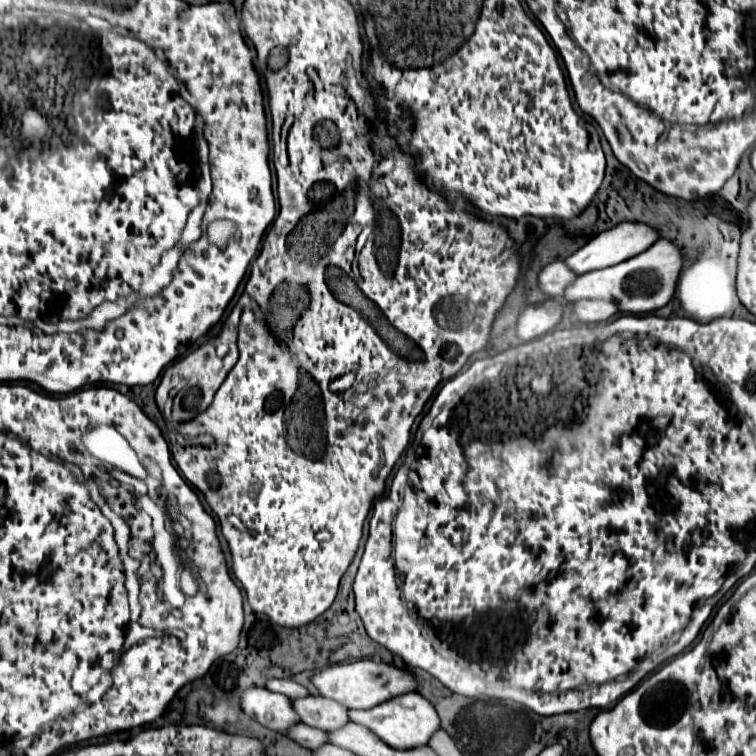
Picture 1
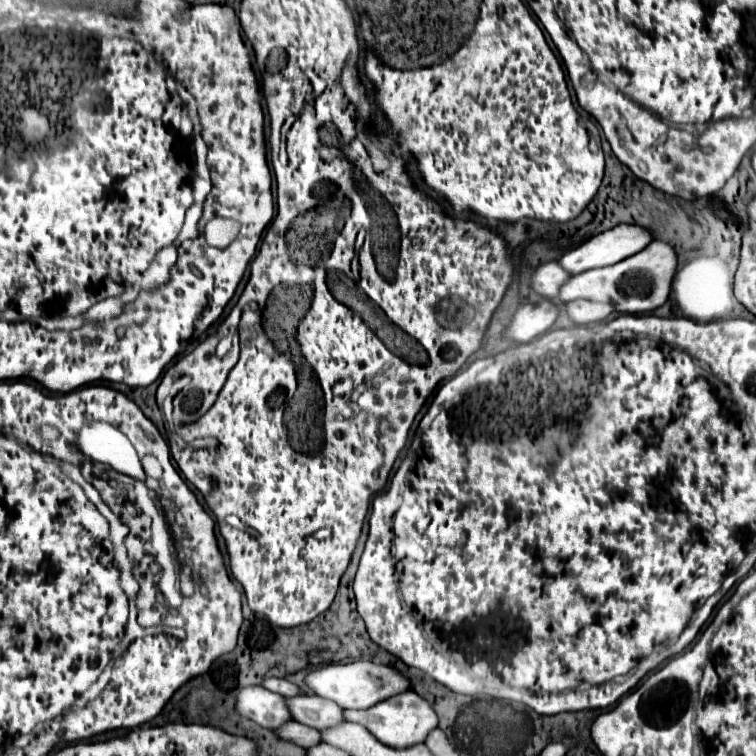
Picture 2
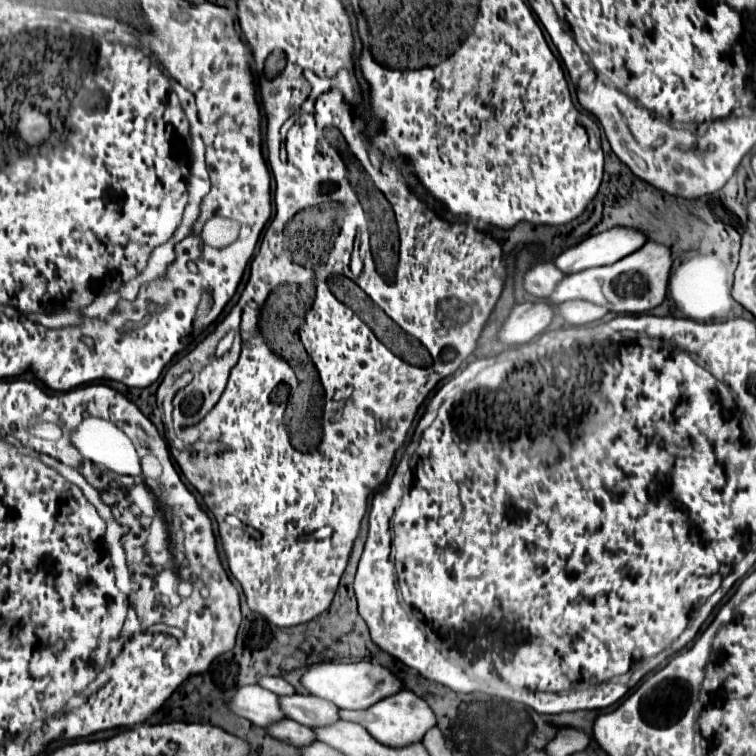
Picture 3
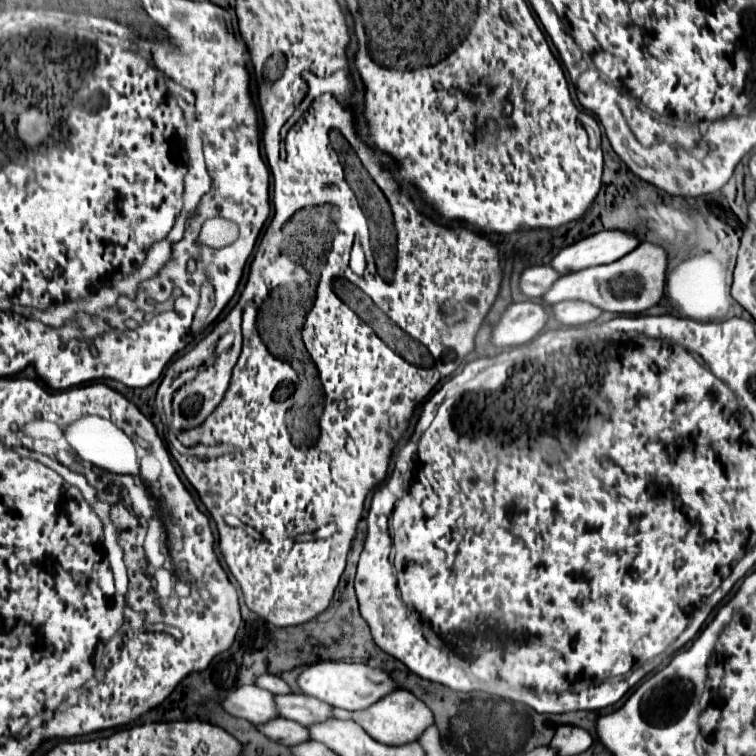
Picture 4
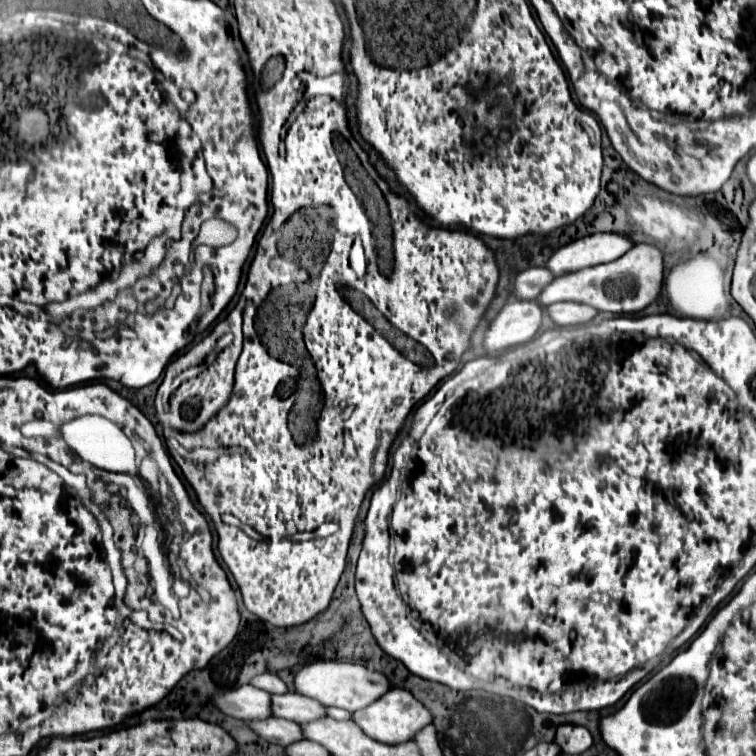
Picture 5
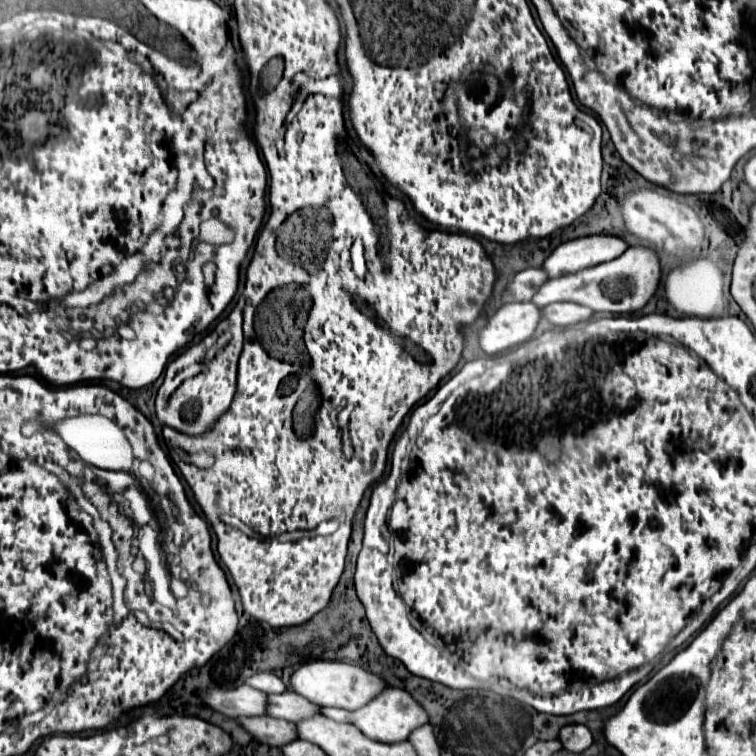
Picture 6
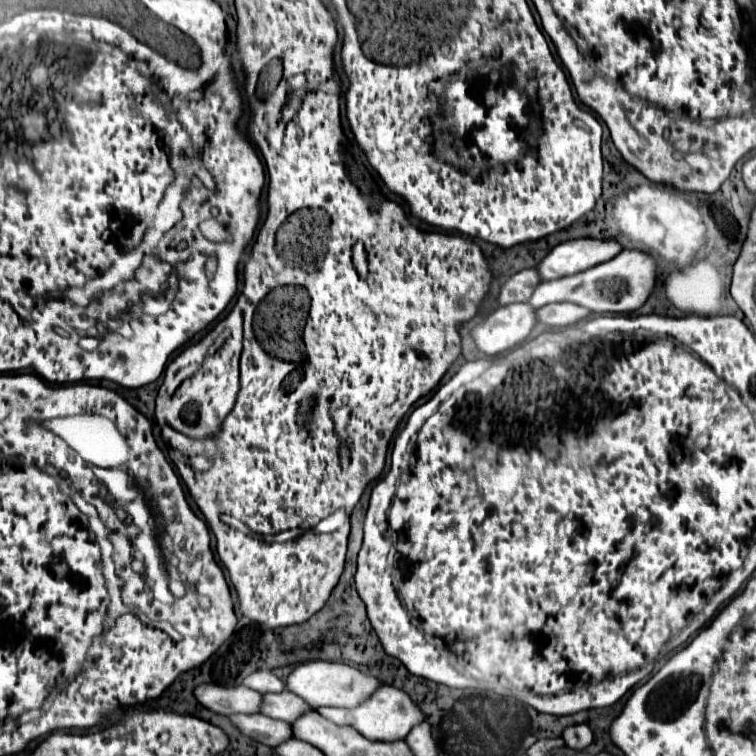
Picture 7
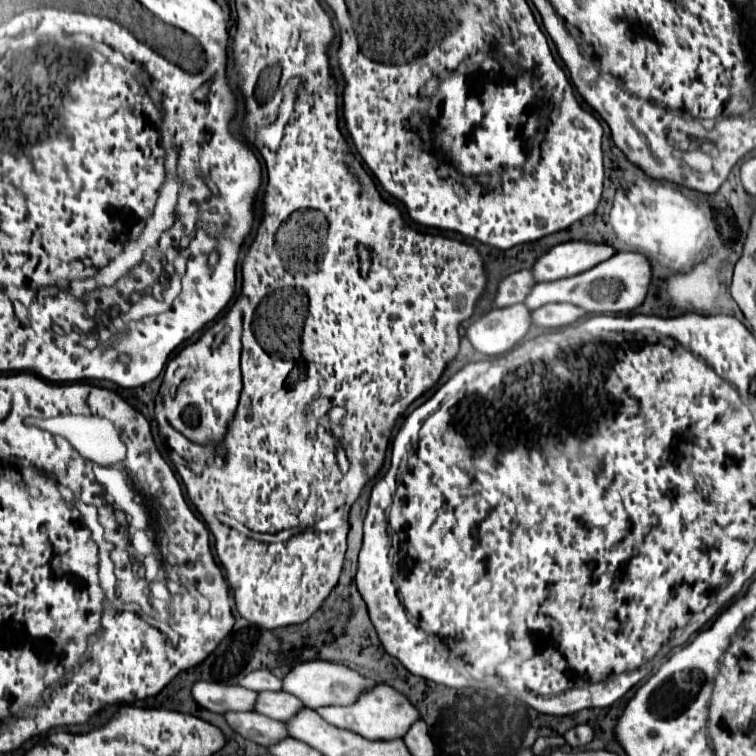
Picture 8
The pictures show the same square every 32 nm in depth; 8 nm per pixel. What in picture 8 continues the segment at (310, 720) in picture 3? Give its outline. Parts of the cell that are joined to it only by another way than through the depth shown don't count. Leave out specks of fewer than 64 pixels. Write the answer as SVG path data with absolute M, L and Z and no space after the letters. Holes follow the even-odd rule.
M260 692L258 704L256 704L256 710L260 714L282 722L294 718L296 712L300 712L302 708L304 704L288 692Z

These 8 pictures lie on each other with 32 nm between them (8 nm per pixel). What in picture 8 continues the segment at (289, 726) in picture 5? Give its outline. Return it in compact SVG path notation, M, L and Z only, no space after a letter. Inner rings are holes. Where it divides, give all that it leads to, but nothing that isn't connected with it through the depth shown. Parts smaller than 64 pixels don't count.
M228 712L226 714L228 724L244 738L262 744L262 746L272 746L278 740L288 738L288 730L284 722L270 720L258 712Z

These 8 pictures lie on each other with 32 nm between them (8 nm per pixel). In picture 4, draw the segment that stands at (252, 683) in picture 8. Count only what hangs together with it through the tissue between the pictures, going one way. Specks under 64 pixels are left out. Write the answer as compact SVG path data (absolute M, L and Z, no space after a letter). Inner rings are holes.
M264 674L264 676L260 676L260 678L256 680L256 684L258 684L260 688L264 688L264 690L270 690L272 694L288 694L288 692L292 692L290 686L288 686L282 678L272 676L272 674Z

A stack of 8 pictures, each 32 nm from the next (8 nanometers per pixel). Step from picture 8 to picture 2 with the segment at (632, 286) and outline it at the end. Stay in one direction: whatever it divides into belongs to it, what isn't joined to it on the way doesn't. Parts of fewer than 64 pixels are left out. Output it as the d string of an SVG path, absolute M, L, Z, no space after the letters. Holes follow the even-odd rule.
M654 240L642 252L638 252L614 266L606 266L600 270L588 270L588 272L582 272L582 274L570 278L562 286L558 300L570 302L570 300L584 298L584 300L596 300L596 302L610 302L610 304L614 304L614 308L618 312L624 312L624 314L652 312L668 300L668 296L672 292L672 280L674 280L676 268L678 268L676 250L668 242Z

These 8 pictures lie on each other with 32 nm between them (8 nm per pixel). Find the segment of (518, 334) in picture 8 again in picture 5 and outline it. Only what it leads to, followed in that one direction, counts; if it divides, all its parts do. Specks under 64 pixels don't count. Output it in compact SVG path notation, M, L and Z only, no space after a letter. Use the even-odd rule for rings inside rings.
M508 302L490 324L484 346L486 350L506 350L520 346L536 336L544 320L544 308L536 302Z

